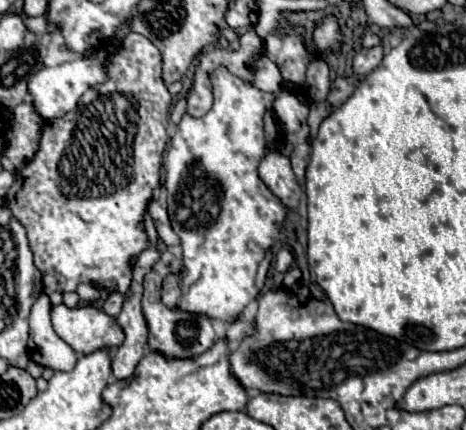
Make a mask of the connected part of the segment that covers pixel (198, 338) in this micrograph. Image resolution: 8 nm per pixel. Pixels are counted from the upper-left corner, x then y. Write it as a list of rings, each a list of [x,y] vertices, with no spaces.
[[[164,251],[152,271],[144,277],[144,297],[142,297],[142,311],[148,323],[148,347],[156,353],[162,353],[168,359],[194,359],[206,353],[214,345],[214,329],[212,321],[204,315],[190,315],[178,309],[168,309],[160,303],[160,285],[162,279],[170,271],[180,271],[180,259],[176,259],[170,251]]]

